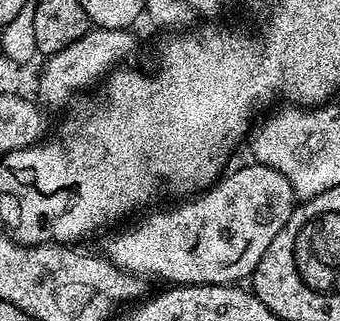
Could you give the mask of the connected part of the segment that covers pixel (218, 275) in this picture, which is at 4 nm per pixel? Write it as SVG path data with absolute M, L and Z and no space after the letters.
M256 162L249 164L248 168L239 168L236 172L228 171L214 188L208 188L206 192L186 202L176 203L179 204L176 208L171 208L168 212L148 211L144 220L117 233L107 244L106 255L111 263L136 276L156 276L159 280L168 280L166 283L171 286L234 285L246 281L255 271L257 262L261 262L265 250L269 250L269 242L277 238L297 207L294 191L281 173L267 165Z

